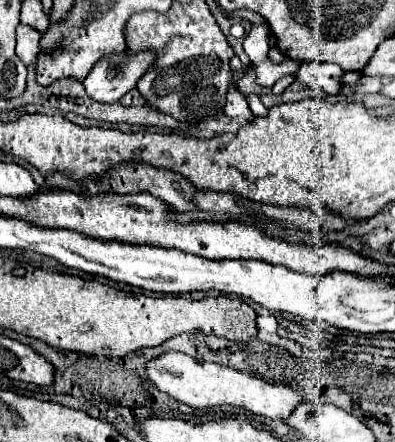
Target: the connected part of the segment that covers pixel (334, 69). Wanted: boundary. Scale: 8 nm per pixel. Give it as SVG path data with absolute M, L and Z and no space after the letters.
M303 62L297 70L297 80L315 88L323 90L327 94L339 94L343 88L343 70L337 64L325 64L325 62Z

